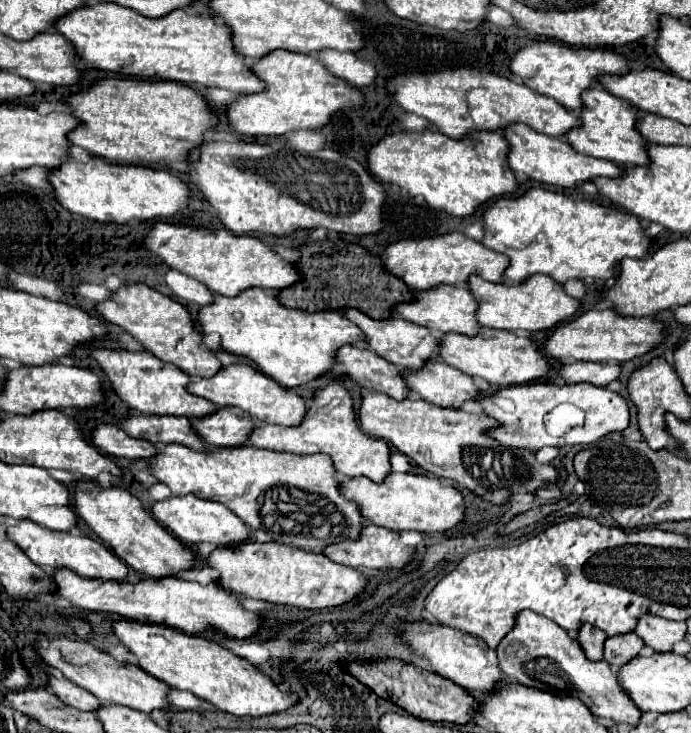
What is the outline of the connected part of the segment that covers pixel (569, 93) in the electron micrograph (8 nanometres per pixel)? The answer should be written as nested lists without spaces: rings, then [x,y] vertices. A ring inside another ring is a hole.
[[[544,40],[544,42],[530,42],[520,46],[510,60],[510,70],[516,78],[520,78],[528,88],[536,90],[538,94],[554,98],[558,104],[562,104],[566,110],[580,110],[580,92],[586,90],[592,82],[596,82],[602,74],[622,74],[628,72],[626,60],[620,54],[614,54],[612,50],[600,50],[600,48],[576,48],[568,46],[556,40]]]

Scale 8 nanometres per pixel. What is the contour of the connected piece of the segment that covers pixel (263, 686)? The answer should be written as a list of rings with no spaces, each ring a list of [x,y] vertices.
[[[116,620],[110,626],[114,636],[130,650],[130,654],[138,656],[138,664],[144,668],[144,672],[164,680],[172,688],[188,690],[224,712],[236,716],[262,716],[282,712],[296,704],[296,696],[280,692],[278,686],[248,660],[232,654],[204,636],[188,636],[176,628],[140,624],[132,620]]]

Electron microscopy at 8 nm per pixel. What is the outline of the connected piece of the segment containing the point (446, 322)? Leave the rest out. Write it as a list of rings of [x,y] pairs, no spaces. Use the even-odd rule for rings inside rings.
[[[440,284],[440,288],[428,290],[428,292],[416,292],[416,300],[412,304],[396,304],[396,316],[426,326],[432,332],[458,332],[458,334],[468,334],[474,336],[480,330],[480,324],[474,316],[476,312],[476,302],[472,300],[472,294],[466,286],[452,286],[452,284]]]

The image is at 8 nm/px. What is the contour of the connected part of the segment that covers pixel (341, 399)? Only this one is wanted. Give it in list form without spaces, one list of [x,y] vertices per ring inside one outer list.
[[[334,378],[324,388],[318,388],[314,392],[312,400],[306,406],[304,420],[298,426],[284,428],[284,426],[260,422],[256,424],[254,432],[250,432],[248,442],[256,448],[270,448],[270,450],[292,452],[292,454],[314,454],[314,452],[328,454],[338,474],[344,476],[368,476],[374,482],[382,482],[384,476],[390,472],[388,442],[380,438],[372,438],[360,430],[350,394]]]

